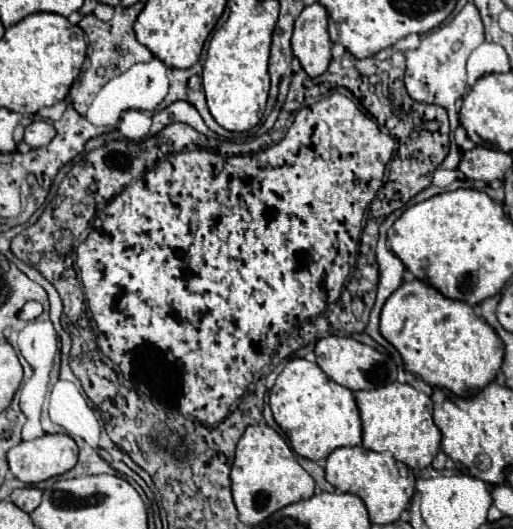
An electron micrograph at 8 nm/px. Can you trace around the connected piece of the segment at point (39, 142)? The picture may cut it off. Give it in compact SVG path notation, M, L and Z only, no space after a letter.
M33 121L29 127L25 127L23 141L29 147L43 147L55 137L55 127L47 121Z

